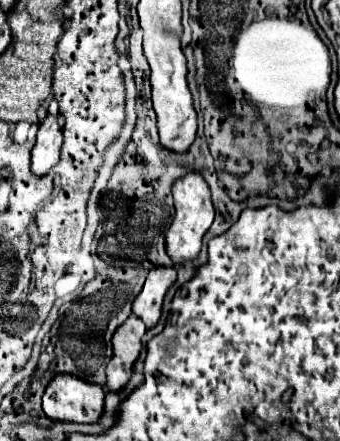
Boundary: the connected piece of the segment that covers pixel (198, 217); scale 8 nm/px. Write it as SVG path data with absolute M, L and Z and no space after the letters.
M197 170L187 172L185 176L181 176L181 180L177 180L173 184L173 200L175 200L175 218L167 232L167 254L171 256L173 264L181 264L185 260L197 258L197 254L201 250L203 234L213 224L215 210L213 210L209 186L205 184L205 178Z

